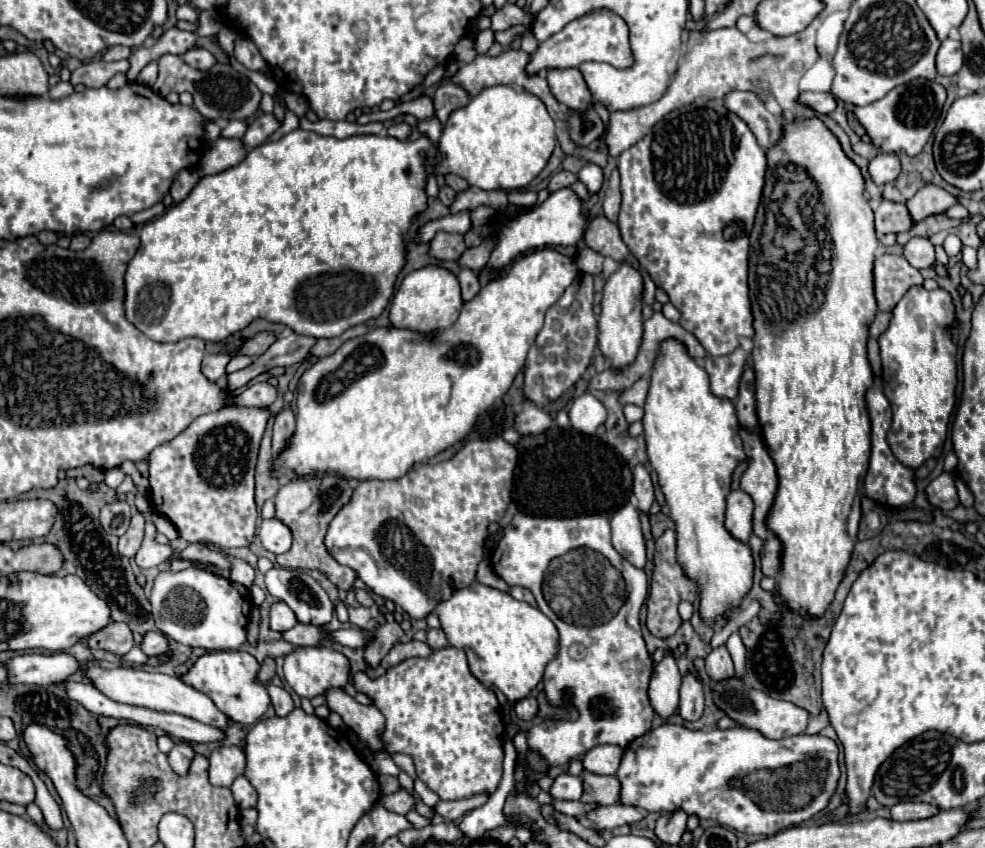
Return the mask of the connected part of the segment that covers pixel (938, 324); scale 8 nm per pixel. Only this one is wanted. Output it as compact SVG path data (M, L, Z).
M912 287L900 303L892 309L888 329L878 337L882 357L882 381L884 395L892 405L892 427L888 431L888 443L892 453L908 467L918 469L926 459L940 457L942 445L948 433L948 421L956 405L956 347L946 327L954 323L952 297L944 289L926 291L924 287Z

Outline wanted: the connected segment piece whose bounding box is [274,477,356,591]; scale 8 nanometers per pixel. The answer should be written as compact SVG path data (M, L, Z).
M292 479L290 483L282 485L278 491L274 503L276 503L276 517L290 527L292 531L292 547L290 551L276 557L276 563L280 567L290 569L316 569L326 575L330 583L334 583L338 589L348 591L356 579L356 573L350 567L344 567L334 561L334 557L324 547L324 533L328 529L328 523L334 519L334 515L340 511L340 487L338 479Z

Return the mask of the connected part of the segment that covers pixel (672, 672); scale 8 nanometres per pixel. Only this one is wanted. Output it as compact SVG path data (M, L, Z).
M668 651L664 659L654 667L654 673L650 677L648 697L654 707L654 711L660 717L670 717L678 709L678 691L680 691L682 675L678 671L674 655Z

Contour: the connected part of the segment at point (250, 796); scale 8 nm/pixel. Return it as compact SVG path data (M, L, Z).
M240 775L240 777L232 783L230 789L232 789L232 795L234 795L234 799L236 799L236 803L238 803L240 809L256 807L258 793L256 793L256 789L250 785L250 781L248 781L244 775Z

